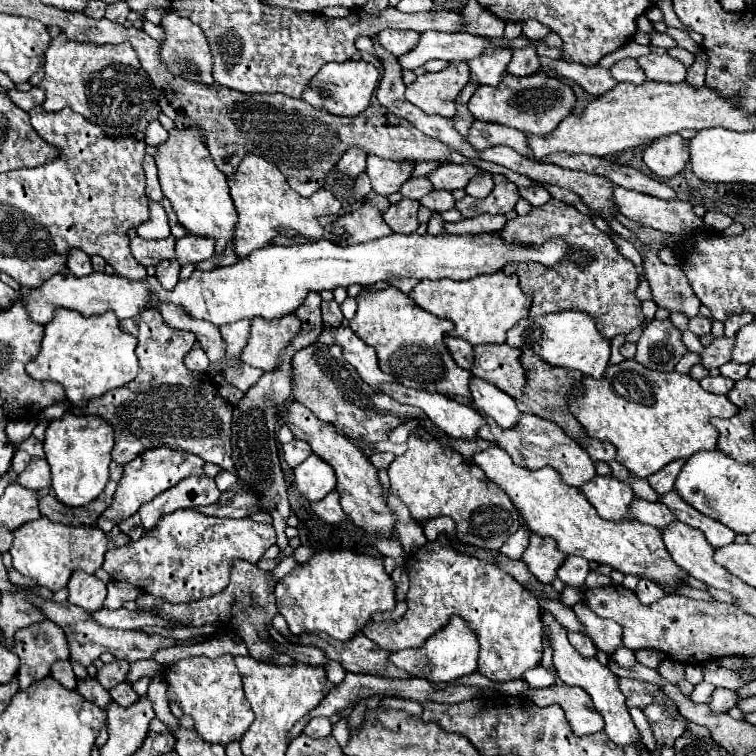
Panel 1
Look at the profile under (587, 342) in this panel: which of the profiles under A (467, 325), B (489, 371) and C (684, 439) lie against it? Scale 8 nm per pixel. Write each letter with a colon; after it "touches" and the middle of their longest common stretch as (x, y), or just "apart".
A: touches (513, 326)
B: touches (511, 345)
C: touches (596, 377)

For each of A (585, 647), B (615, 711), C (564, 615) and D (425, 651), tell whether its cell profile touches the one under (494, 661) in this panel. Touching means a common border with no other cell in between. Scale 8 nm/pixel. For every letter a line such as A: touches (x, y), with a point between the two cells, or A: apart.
A: apart
B: touches (541, 619)
C: touches (537, 602)
D: touches (443, 627)

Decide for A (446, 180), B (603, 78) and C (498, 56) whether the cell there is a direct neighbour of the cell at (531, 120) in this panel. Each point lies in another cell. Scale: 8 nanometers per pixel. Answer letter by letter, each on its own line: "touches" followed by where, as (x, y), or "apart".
A: apart
B: touches (563, 79)
C: touches (494, 85)

